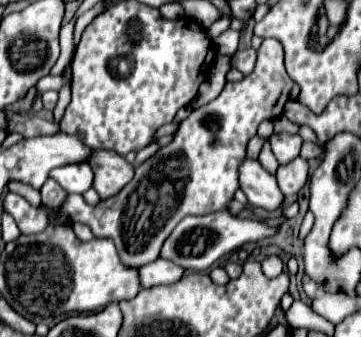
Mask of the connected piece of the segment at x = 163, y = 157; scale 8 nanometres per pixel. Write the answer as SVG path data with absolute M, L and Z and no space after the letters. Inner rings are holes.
M269 39L257 51L252 74L240 82L226 84L220 96L192 112L190 106L178 110L174 120L180 126L172 142L136 166L134 178L116 196L100 200L96 206L86 204L82 196L68 196L62 208L54 210L60 224L72 226L74 222L82 222L92 228L96 238L112 238L126 266L140 268L156 260L164 240L184 216L200 216L226 208L238 190L236 168L246 156L246 142L256 134L262 120L278 118L284 112L292 84L286 74L282 45Z

